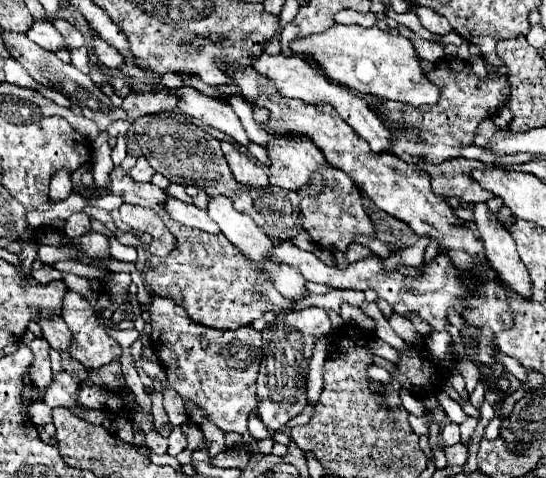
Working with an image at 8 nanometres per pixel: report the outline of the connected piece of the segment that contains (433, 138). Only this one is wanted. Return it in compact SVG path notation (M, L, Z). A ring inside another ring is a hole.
M458 57L440 59L436 67L426 75L432 83L436 83L442 89L442 97L436 105L412 107L404 103L384 101L376 107L376 111L394 121L402 121L408 125L406 133L392 135L394 155L398 155L402 161L408 163L416 163L422 157L428 163L438 165L450 157L458 157L462 147L474 143L478 123L482 119L492 118L500 107L504 107L504 101L508 97L508 83L506 83L506 75L498 75L494 71L490 71L486 79L478 79L470 69L470 63Z

